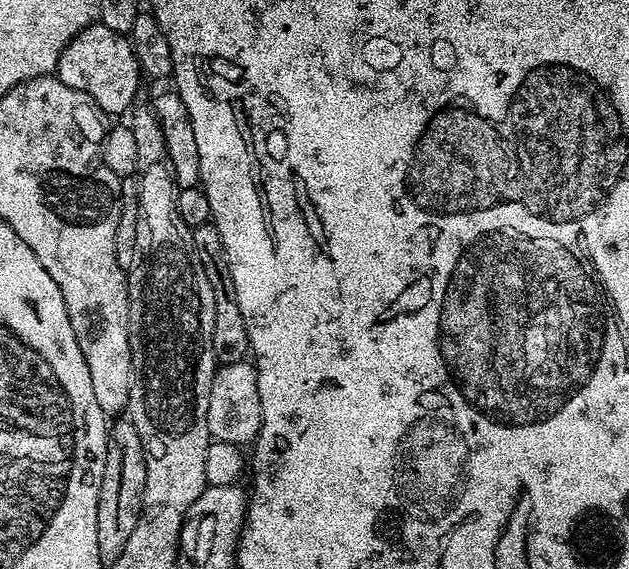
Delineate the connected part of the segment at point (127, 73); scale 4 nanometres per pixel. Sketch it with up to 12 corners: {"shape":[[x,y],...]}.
{"shape":[[99,23],[72,37],[55,76],[104,115],[142,82],[131,40]]}

